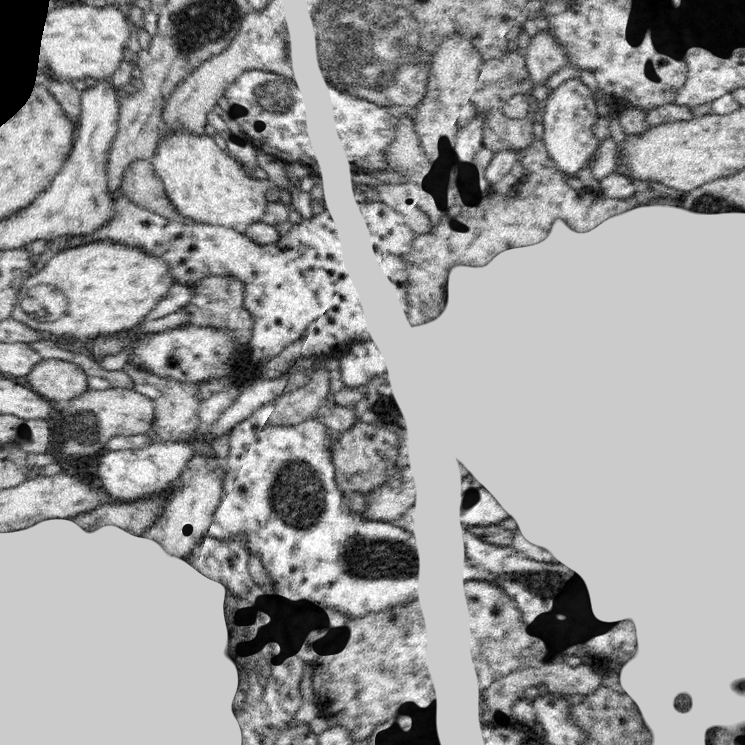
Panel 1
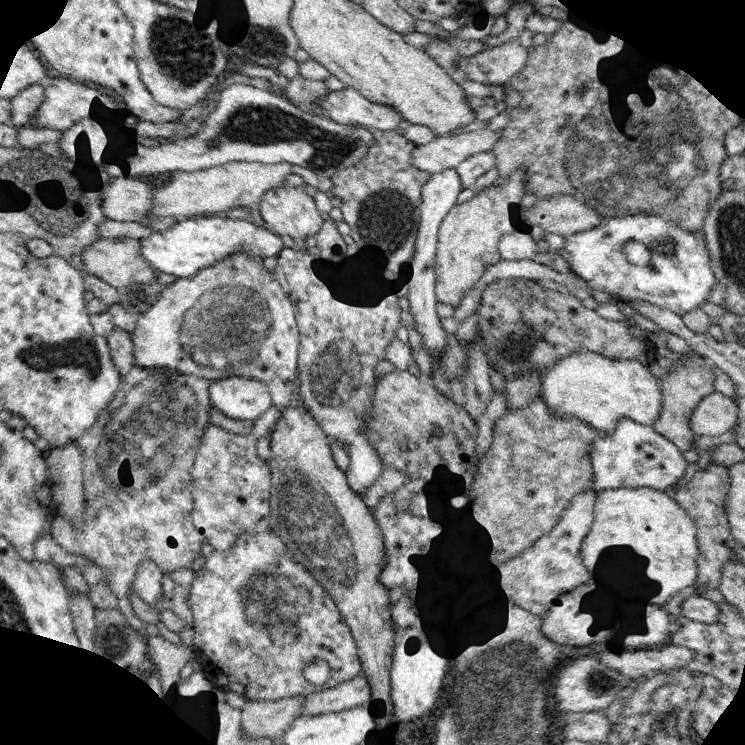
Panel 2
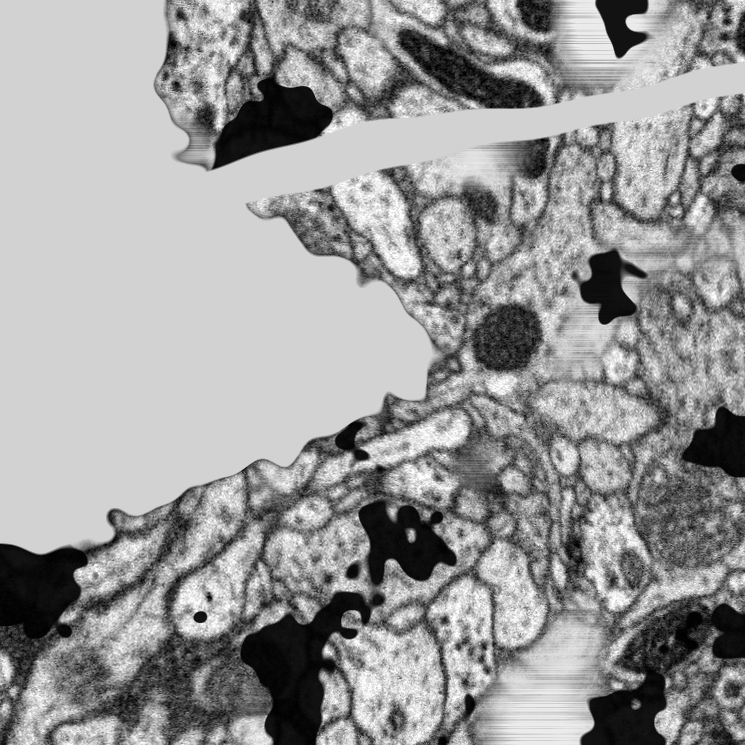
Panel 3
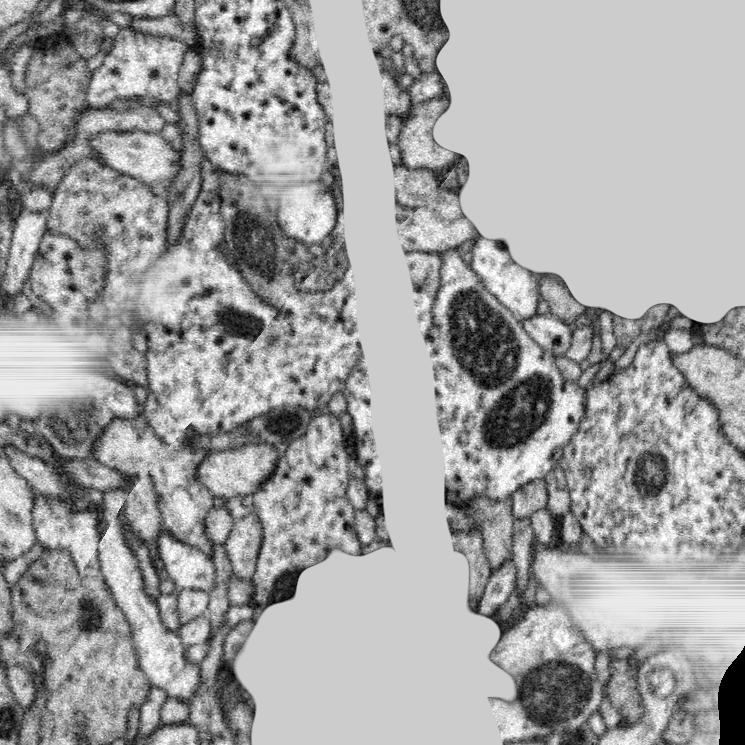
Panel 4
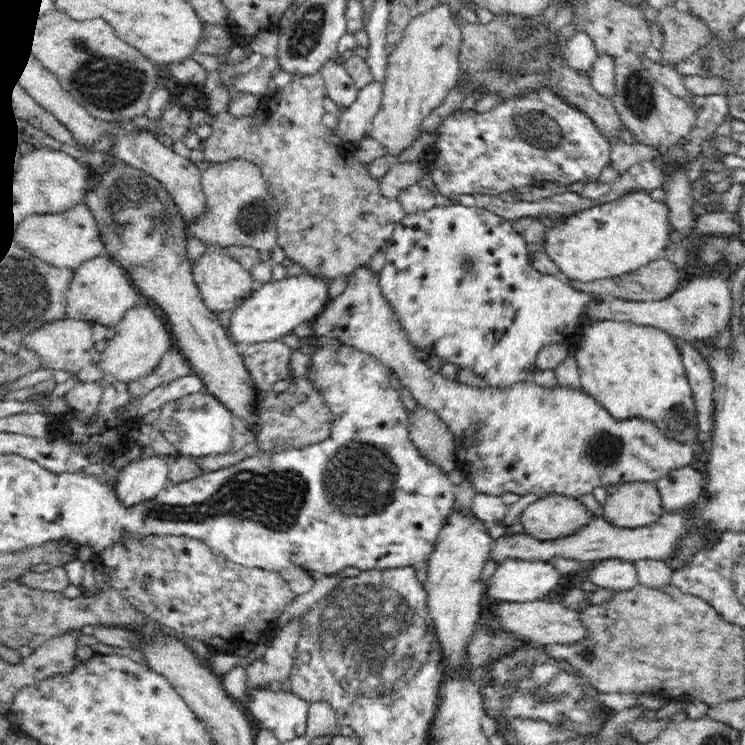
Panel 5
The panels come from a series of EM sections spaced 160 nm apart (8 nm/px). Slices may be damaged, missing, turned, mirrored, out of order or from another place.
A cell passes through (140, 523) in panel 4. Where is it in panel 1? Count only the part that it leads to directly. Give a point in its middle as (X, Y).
(30, 502)

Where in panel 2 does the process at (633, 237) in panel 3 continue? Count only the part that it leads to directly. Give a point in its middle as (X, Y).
(347, 107)

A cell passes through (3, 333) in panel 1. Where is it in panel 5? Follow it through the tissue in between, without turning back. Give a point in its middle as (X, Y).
(518, 441)

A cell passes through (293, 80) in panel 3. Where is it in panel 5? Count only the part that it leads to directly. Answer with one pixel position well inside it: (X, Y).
(141, 338)

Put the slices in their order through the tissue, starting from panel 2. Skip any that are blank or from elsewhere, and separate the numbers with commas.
2, 3, 1, 5, 4

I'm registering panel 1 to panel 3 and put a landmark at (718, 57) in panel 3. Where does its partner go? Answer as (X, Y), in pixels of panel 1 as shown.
(735, 89)

